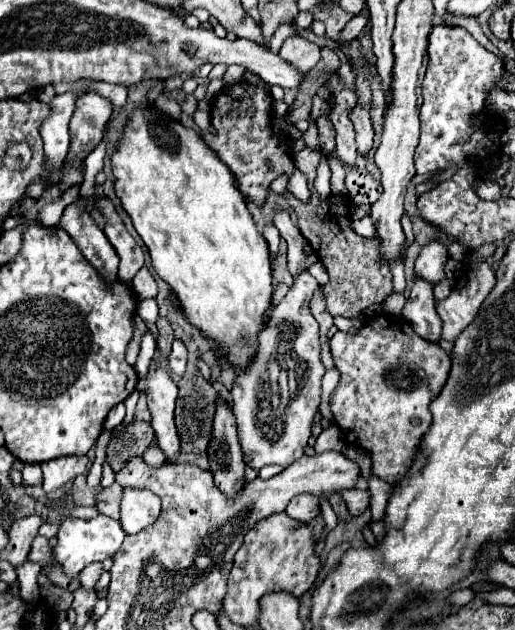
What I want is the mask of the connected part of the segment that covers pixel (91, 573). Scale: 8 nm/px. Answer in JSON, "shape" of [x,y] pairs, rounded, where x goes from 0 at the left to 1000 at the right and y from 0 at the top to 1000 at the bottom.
{"shape":[[[175,894],[175,897],[167,897],[167,900],[159,903],[159,910],[151,913],[159,935],[163,935],[163,938],[183,938],[183,932],[186,932],[198,906],[202,906],[198,894]]]}

